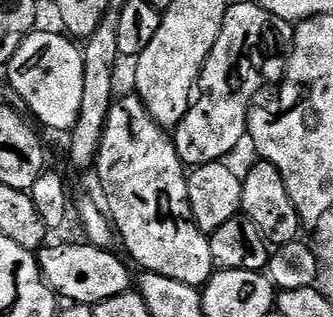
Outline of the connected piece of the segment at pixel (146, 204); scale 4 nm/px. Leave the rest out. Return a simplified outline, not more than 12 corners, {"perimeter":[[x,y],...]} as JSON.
{"perimeter":[[136,93],[114,101],[96,170],[124,253],[204,287],[209,239],[187,167]]}

